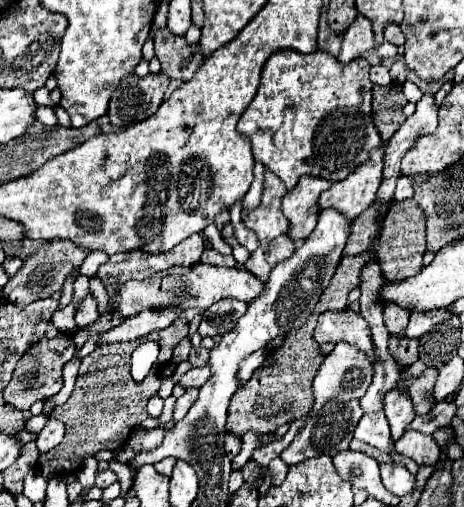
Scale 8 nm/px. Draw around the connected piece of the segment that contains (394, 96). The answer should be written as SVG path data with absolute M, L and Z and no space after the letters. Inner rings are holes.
M388 84L388 86L374 86L372 98L372 120L374 126L384 142L402 126L406 120L402 108L406 106L406 98L402 94L402 84Z

